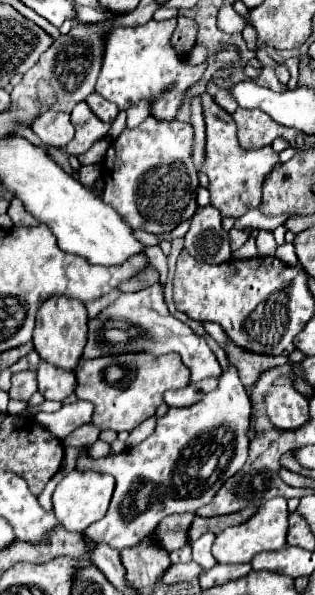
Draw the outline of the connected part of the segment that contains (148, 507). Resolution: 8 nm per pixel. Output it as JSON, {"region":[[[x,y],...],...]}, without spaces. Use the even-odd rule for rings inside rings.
{"region":[[[230,367],[230,371],[222,373],[216,391],[208,393],[206,397],[202,397],[198,403],[194,403],[190,407],[182,407],[182,409],[172,407],[164,417],[158,419],[154,433],[148,439],[144,439],[140,445],[128,447],[116,455],[108,455],[108,457],[100,457],[100,459],[90,457],[88,449],[84,449],[82,455],[78,455],[76,469],[82,469],[82,471],[92,469],[98,473],[110,473],[116,479],[114,497],[110,501],[106,517],[92,523],[84,531],[84,535],[90,541],[106,543],[112,549],[120,551],[124,547],[134,547],[136,543],[140,543],[150,531],[154,531],[154,527],[166,515],[196,511],[198,507],[210,503],[212,497],[216,495],[216,491],[220,489],[220,485],[224,483],[224,479],[232,477],[240,467],[243,467],[244,461],[248,458],[249,440],[246,439],[246,429],[250,425],[251,411],[251,401],[246,395],[244,385],[238,379],[238,371],[234,367]],[[216,429],[232,431],[232,441],[222,443],[222,447],[228,445],[228,455],[226,455],[228,467],[220,473],[220,479],[208,487],[190,483],[190,475],[186,471],[184,481],[182,481],[182,487],[186,489],[186,493],[182,495],[176,485],[178,461],[182,459],[184,451],[188,447],[192,447],[192,443],[198,441],[198,437],[202,433],[212,433]]]}

